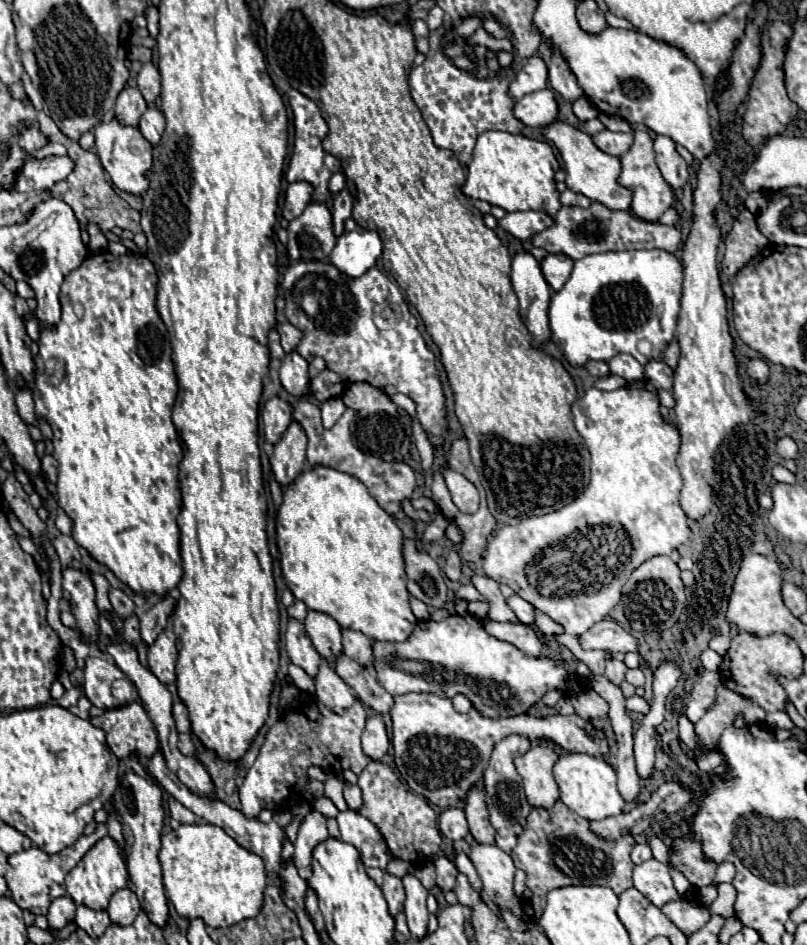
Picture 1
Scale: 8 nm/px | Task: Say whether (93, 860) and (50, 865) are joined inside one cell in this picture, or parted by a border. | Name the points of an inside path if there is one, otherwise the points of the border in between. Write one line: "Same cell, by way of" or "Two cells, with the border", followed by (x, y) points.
Two cells, with the border (67, 895), (64, 883), (67, 874), (75, 869), (81, 858), (101, 838), (105, 838), (108, 835)

